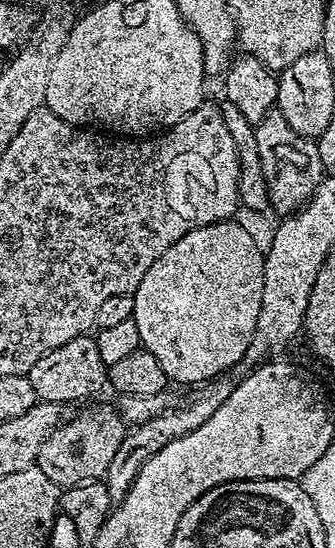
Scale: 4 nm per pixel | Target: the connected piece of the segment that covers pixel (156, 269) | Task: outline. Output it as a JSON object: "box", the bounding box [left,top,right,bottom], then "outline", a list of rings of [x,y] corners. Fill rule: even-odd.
{"box":[132,220,264,384],"outline":[[[237,220],[207,224],[187,232],[183,240],[175,240],[175,244],[171,244],[171,248],[147,268],[147,276],[139,280],[132,293],[132,317],[135,328],[139,328],[142,347],[159,360],[170,383],[208,384],[244,359],[259,320],[259,304],[263,304],[264,271],[262,247],[257,247],[252,232],[240,226]]]}

